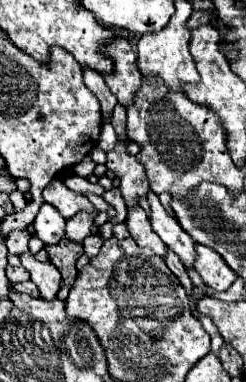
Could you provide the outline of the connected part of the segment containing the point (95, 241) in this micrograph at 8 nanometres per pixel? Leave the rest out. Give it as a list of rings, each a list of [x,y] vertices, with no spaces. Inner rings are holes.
[[[90,234],[90,236],[84,240],[84,254],[86,254],[88,258],[94,258],[94,256],[98,254],[102,242],[104,242],[104,240],[102,240],[98,234]]]

